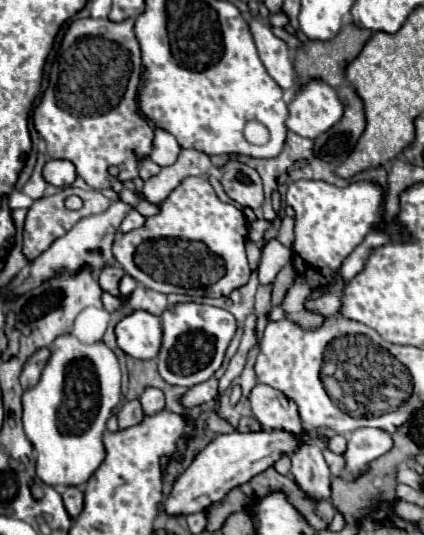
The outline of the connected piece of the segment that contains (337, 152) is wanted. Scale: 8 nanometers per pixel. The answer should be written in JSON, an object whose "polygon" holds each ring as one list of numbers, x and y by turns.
{"polygon":[[349,84,341,86,337,92,345,106,345,114,341,122,337,122,337,126,333,126,329,132,321,134,313,146,313,152,331,166,341,164,351,154,353,146,357,144,359,136,365,130,361,98,355,94,355,90]]}

